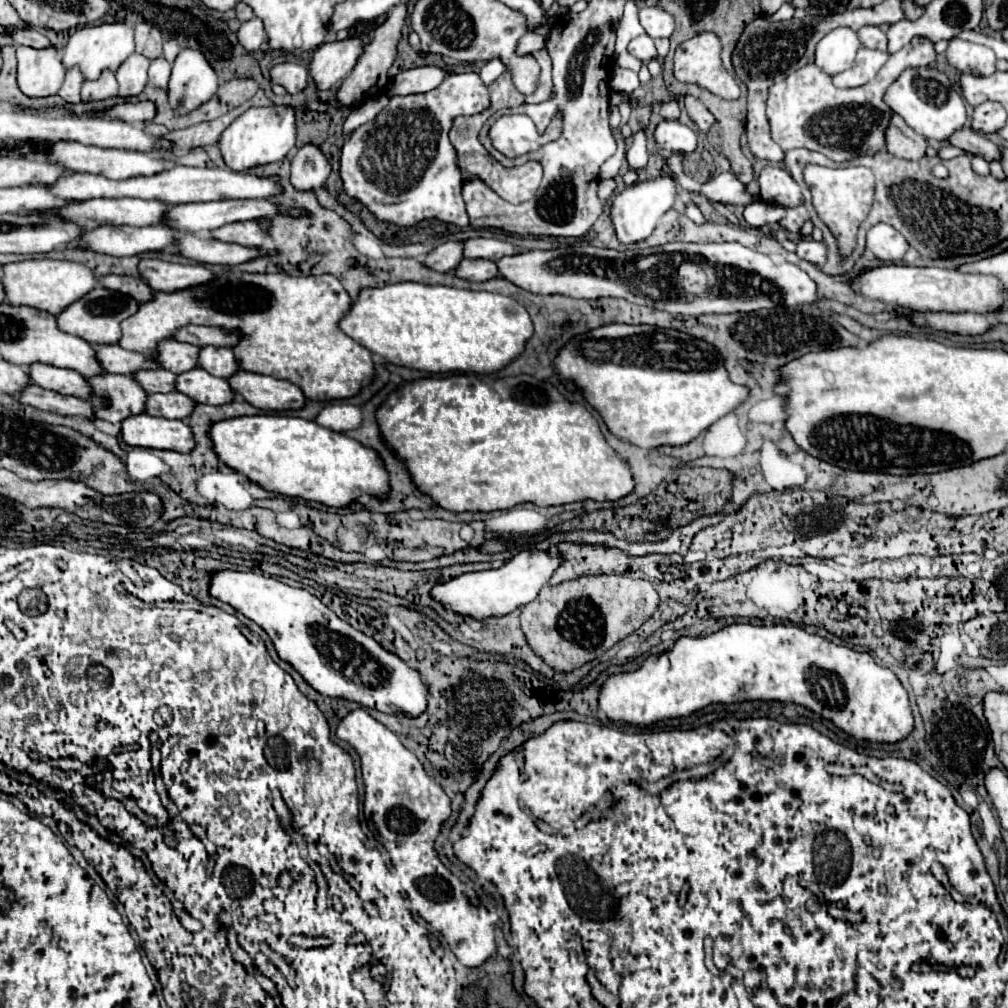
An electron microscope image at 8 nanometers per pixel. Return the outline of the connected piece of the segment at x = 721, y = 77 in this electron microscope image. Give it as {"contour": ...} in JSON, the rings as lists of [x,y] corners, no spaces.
{"contour":[[[701,32],[701,34],[681,42],[677,46],[677,50],[675,50],[675,58],[673,60],[675,60],[675,78],[679,78],[681,82],[697,84],[699,88],[705,88],[711,94],[717,94],[717,96],[721,96],[725,100],[739,98],[739,84],[737,84],[737,80],[723,66],[723,60],[721,60],[721,40],[717,40],[717,34]]]}

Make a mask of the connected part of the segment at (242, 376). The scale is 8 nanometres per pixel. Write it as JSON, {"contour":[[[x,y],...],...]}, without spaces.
{"contour":[[[241,370],[229,378],[229,384],[249,404],[261,410],[301,410],[305,406],[301,388],[287,380]]]}

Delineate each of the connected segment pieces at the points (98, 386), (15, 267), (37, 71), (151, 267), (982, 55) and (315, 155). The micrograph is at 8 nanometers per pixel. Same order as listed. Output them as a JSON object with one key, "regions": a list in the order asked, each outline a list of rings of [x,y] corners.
{"regions":[[[[101,374],[89,378],[89,382],[93,386],[91,404],[95,408],[95,418],[117,424],[145,412],[147,392],[137,380],[121,374]]],[[[25,260],[3,266],[3,286],[7,292],[7,302],[13,306],[33,306],[49,314],[61,314],[69,304],[85,296],[97,286],[97,276],[91,268],[79,262],[67,260]]],[[[17,46],[17,84],[29,98],[45,98],[59,92],[65,80],[65,66],[55,48],[35,50]]],[[[157,258],[141,260],[139,272],[157,292],[177,292],[213,280],[213,272],[203,264],[173,264]]],[[[953,38],[947,48],[947,60],[959,72],[991,76],[995,72],[995,52],[987,46]]],[[[303,146],[291,160],[291,184],[297,190],[317,190],[331,172],[329,162],[317,146]]]]}

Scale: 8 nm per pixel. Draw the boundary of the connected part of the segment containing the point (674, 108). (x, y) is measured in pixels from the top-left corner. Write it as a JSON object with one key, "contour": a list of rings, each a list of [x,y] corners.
{"contour":[[[677,98],[661,104],[661,116],[663,116],[663,118],[667,118],[667,120],[677,120],[679,114],[681,114],[681,110],[679,110],[679,100],[677,100]]]}

